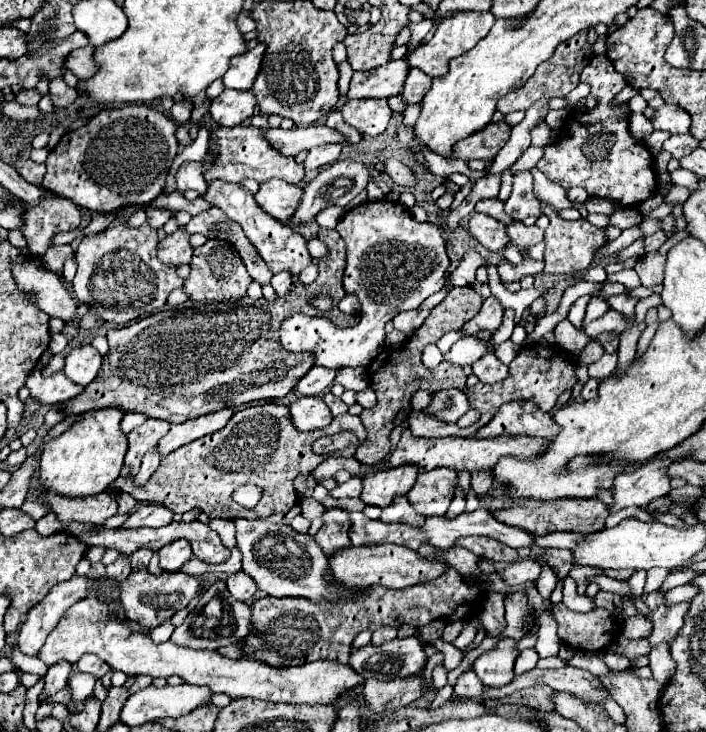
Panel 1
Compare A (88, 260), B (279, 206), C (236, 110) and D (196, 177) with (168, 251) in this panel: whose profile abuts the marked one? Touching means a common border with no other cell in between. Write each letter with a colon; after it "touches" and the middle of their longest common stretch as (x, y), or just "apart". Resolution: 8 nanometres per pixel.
A: touches (160, 259)
B: apart
C: apart
D: apart

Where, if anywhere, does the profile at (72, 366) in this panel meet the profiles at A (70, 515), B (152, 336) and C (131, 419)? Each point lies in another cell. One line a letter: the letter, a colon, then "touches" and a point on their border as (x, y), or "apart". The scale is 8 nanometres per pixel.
A: apart
B: touches (97, 372)
C: apart

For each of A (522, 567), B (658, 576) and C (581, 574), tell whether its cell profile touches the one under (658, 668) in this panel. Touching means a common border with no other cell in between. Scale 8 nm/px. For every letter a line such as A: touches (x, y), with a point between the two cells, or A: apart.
A: apart
B: apart
C: apart

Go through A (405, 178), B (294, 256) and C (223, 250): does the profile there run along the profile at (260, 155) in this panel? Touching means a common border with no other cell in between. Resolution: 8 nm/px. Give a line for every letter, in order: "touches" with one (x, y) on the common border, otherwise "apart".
A: apart
B: touches (225, 181)
C: apart

